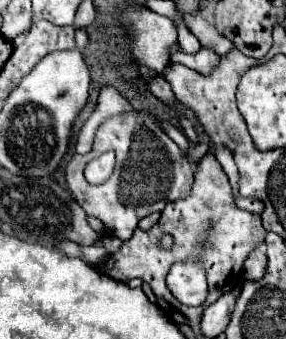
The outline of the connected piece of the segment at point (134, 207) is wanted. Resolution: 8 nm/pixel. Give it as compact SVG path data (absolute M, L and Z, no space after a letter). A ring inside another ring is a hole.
M170 107L162 111L128 111L108 117L96 131L94 147L88 155L74 155L66 167L66 181L80 207L98 217L104 227L118 239L128 241L138 221L154 211L162 211L168 203L184 199L192 191L194 171L180 147L162 131L160 123L168 123L178 113ZM106 149L116 151L116 169L102 185L92 185L84 177L84 167Z

